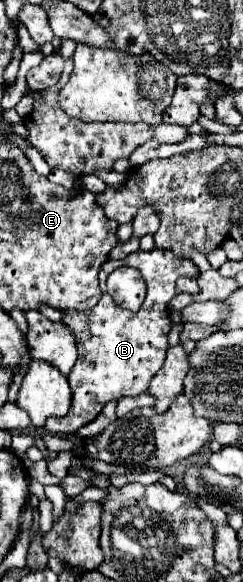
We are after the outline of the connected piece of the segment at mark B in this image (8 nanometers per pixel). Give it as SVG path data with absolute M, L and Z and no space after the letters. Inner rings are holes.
M152 249L150 253L136 251L124 257L122 261L106 261L100 269L100 289L102 297L94 309L88 311L66 311L64 325L72 329L78 343L78 363L68 375L68 383L72 389L72 407L64 417L50 417L44 425L44 431L50 435L74 435L80 427L90 423L102 407L126 395L140 395L148 389L152 377L162 367L168 349L168 331L172 327L172 319L168 315L168 301L174 297L174 283L180 275L194 277L198 267L192 261L182 261L174 257L170 251ZM118 267L136 267L142 271L146 281L146 299L140 311L128 311L114 303L110 293L106 291L106 277Z

